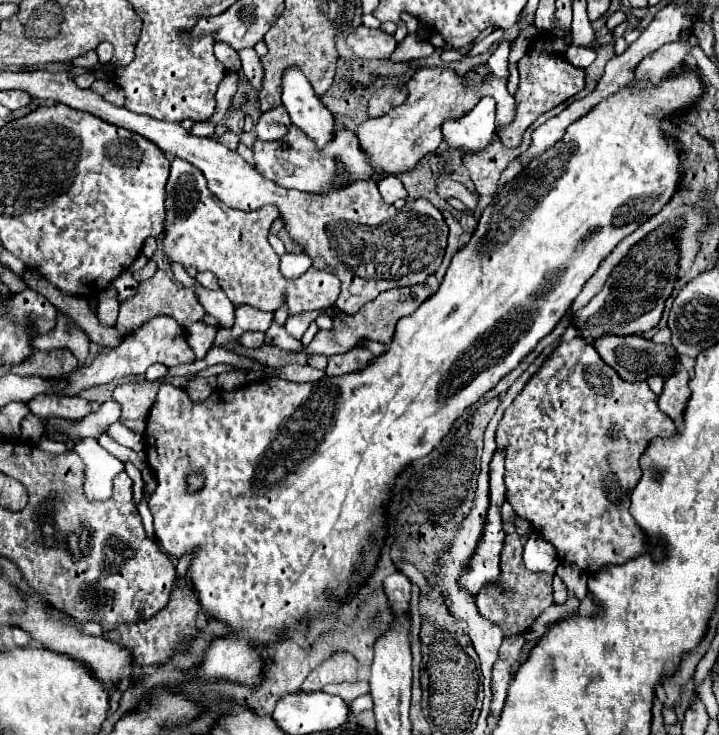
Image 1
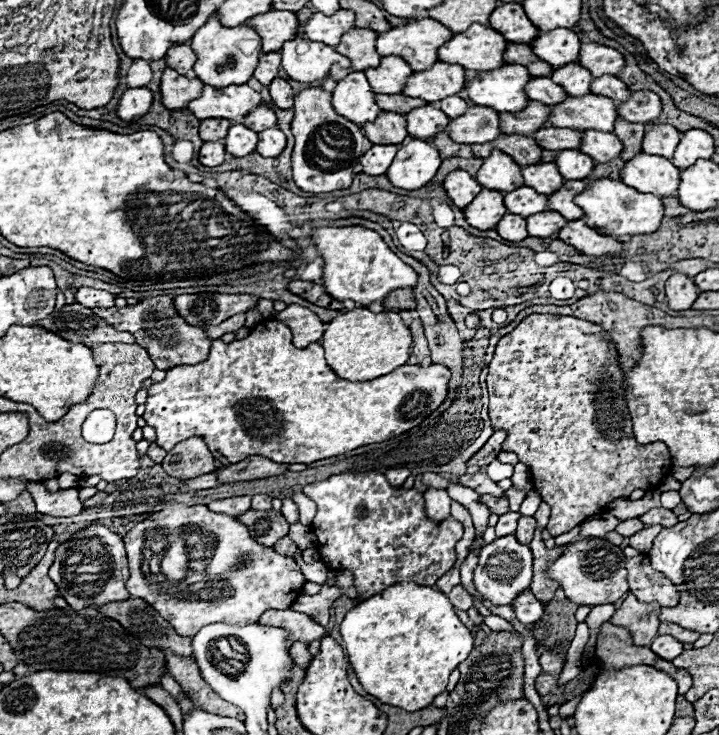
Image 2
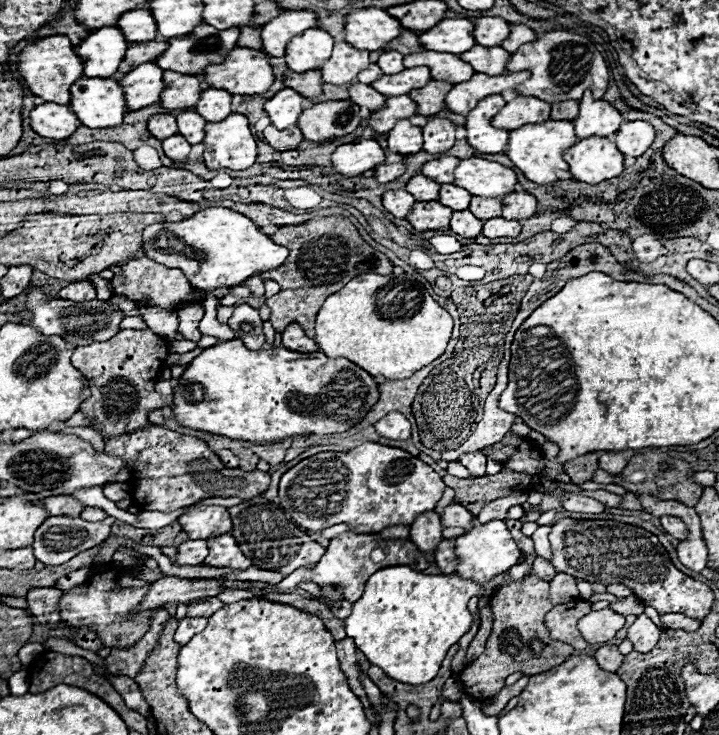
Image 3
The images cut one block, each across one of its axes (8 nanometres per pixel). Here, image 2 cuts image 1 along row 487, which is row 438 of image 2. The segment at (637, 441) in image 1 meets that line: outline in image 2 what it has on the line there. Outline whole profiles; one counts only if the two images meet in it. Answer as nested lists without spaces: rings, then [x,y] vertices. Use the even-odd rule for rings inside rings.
[[[530,314],[498,342],[488,370],[492,426],[508,432],[502,450],[514,452],[530,468],[534,490],[550,504],[552,514],[546,530],[552,536],[566,534],[584,520],[604,514],[610,502],[628,498],[638,488],[656,488],[662,476],[670,472],[672,460],[664,442],[638,444],[634,438],[624,394],[626,374],[620,368],[616,344],[598,324],[576,316]]]

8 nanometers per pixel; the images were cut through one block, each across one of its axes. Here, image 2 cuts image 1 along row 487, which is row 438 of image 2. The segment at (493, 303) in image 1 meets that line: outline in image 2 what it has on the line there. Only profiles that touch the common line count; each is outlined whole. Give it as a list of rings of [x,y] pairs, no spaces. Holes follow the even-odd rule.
[[[262,320],[248,338],[224,344],[212,340],[208,358],[200,364],[174,366],[166,370],[162,382],[152,382],[148,388],[146,410],[142,418],[158,434],[156,444],[172,450],[184,438],[202,436],[212,452],[224,456],[230,464],[252,454],[264,454],[280,464],[310,464],[322,458],[346,454],[360,446],[384,442],[416,428],[426,416],[440,408],[446,400],[452,372],[442,364],[410,366],[404,364],[390,374],[368,382],[350,382],[338,378],[324,360],[324,348],[316,342],[308,348],[292,346],[292,332],[284,322]]]

